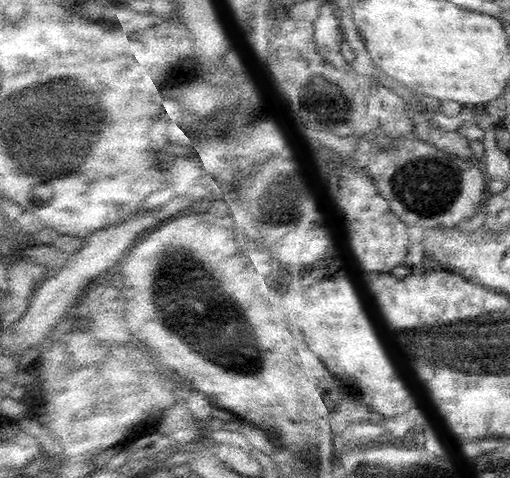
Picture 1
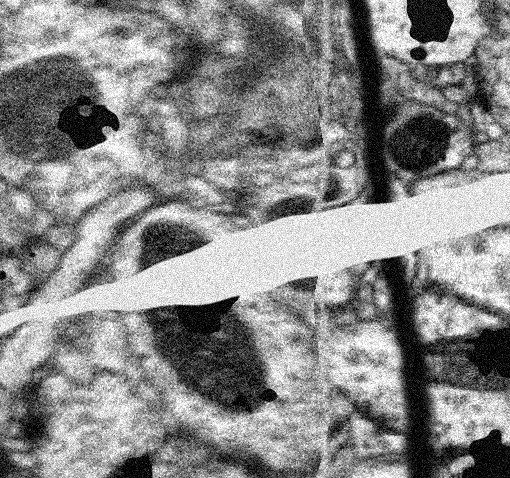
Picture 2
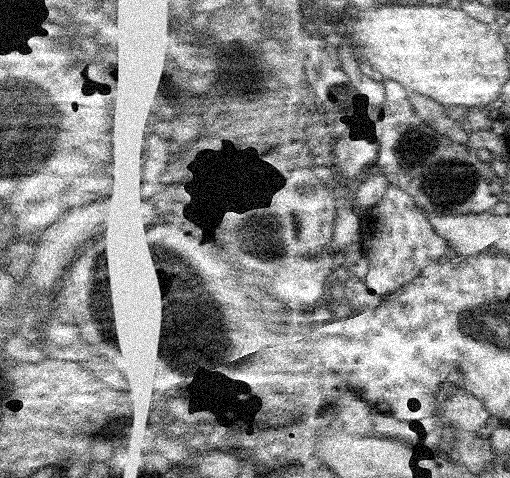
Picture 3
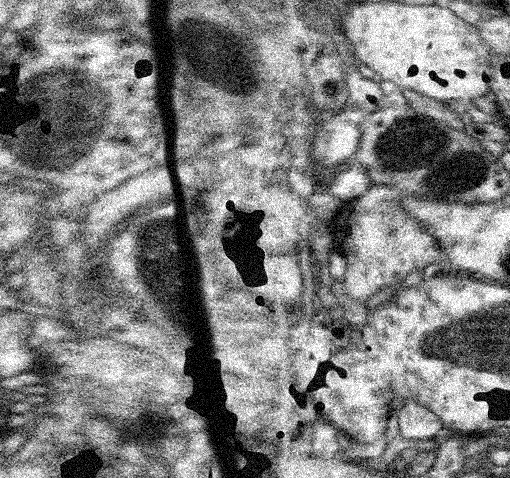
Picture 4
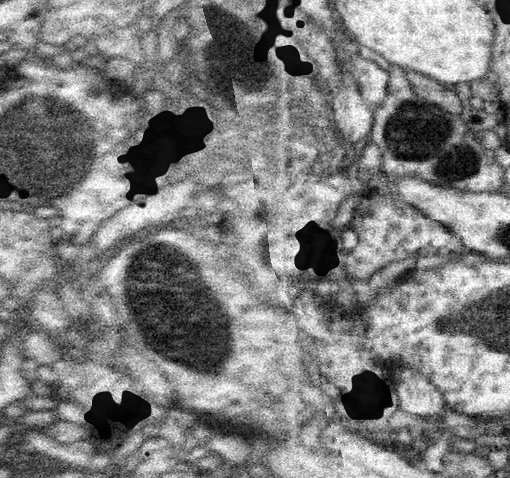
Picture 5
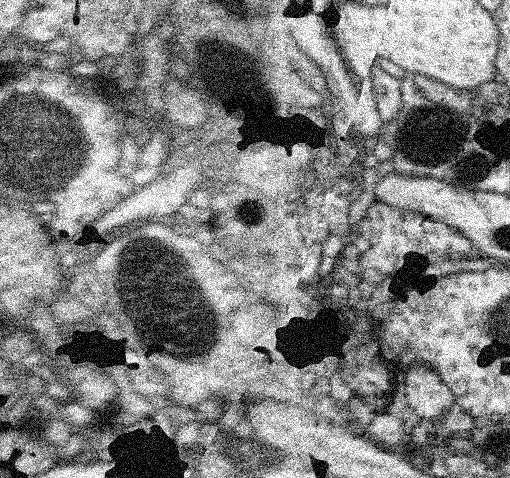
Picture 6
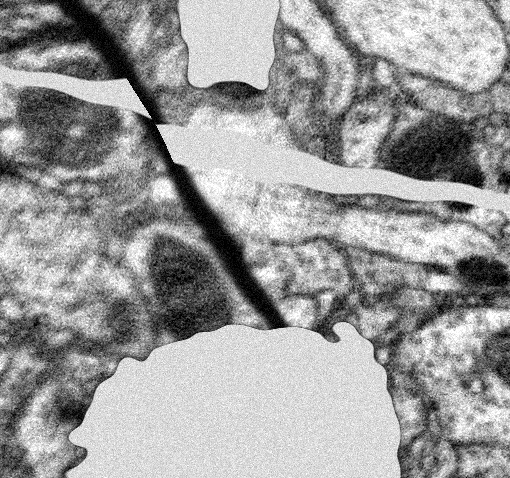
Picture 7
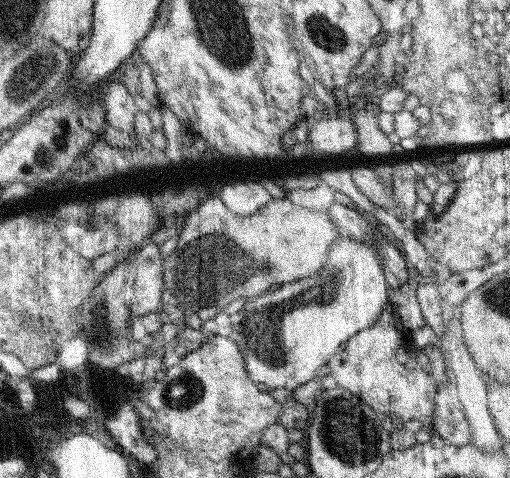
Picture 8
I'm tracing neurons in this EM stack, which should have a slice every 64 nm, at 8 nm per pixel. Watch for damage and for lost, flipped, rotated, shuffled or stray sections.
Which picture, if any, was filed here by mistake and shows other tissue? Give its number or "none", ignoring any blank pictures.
8

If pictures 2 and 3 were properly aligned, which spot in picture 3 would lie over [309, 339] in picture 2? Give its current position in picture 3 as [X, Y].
[278, 312]

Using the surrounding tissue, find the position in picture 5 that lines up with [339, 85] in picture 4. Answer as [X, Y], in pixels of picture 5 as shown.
[340, 62]

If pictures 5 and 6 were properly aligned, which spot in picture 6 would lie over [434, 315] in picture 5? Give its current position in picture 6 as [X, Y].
[444, 319]

